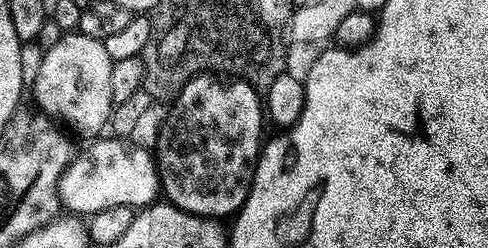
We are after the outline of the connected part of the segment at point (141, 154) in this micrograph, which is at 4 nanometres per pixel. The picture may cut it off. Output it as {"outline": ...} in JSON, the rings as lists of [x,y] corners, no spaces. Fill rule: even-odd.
{"outline":[[[95,139],[88,149],[74,154],[59,176],[59,199],[64,210],[75,215],[105,211],[105,207],[146,207],[160,196],[161,182],[154,156],[143,149],[130,149],[119,139]]]}

